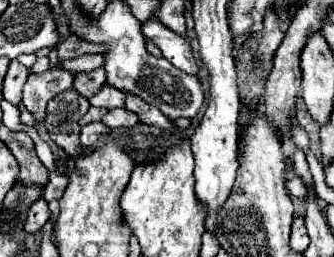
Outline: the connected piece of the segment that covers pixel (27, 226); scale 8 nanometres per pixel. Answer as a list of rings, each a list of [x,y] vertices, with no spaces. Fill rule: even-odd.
[[[40,198],[40,200],[36,200],[36,202],[30,206],[28,216],[26,216],[26,220],[24,220],[24,230],[30,232],[30,234],[36,234],[36,232],[42,230],[42,226],[48,222],[48,218],[50,218],[48,204]]]

